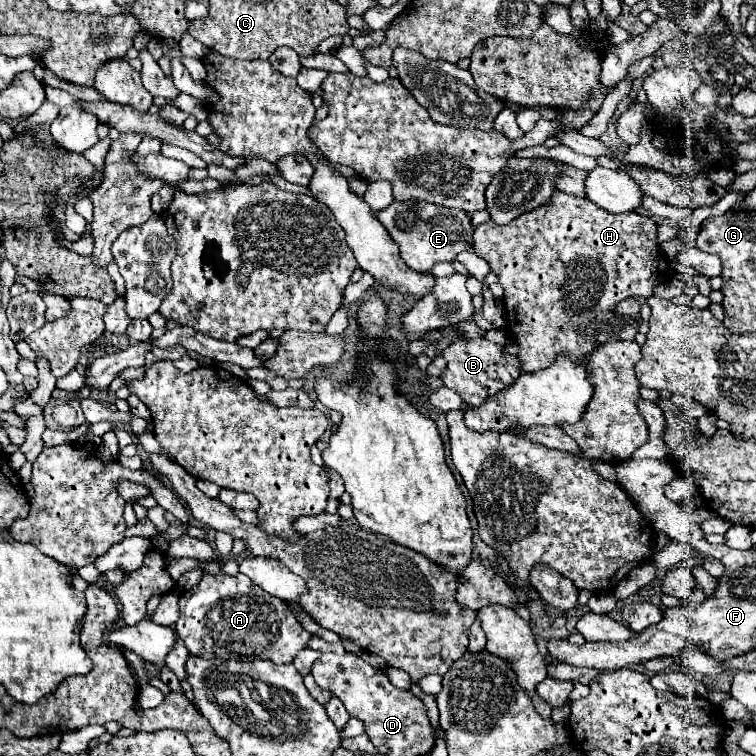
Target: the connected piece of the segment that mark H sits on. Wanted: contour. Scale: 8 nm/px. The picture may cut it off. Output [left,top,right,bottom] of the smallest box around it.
[474,190,670,372]

